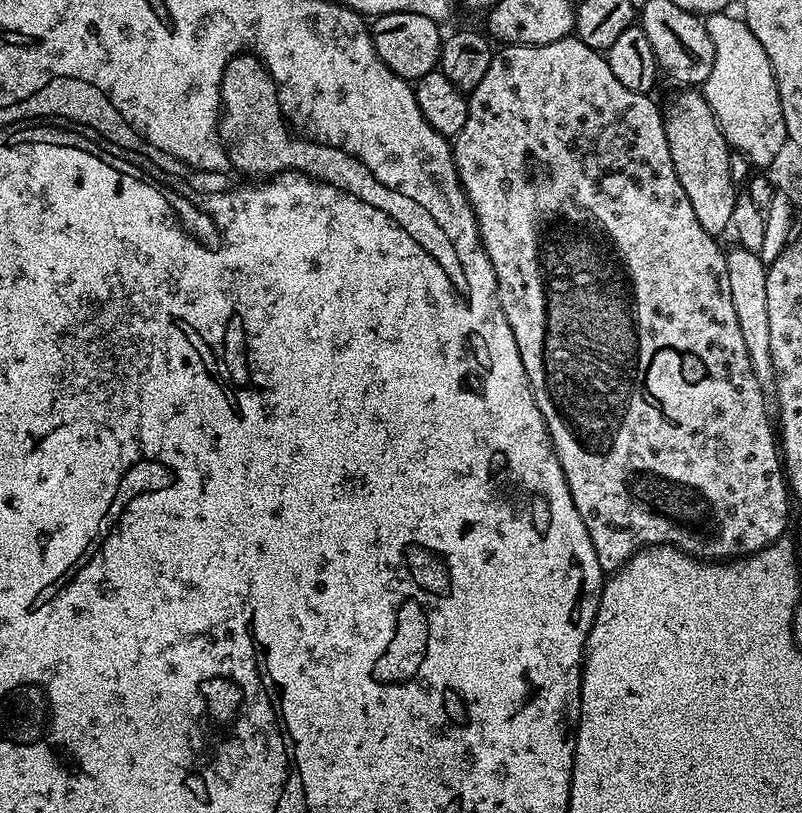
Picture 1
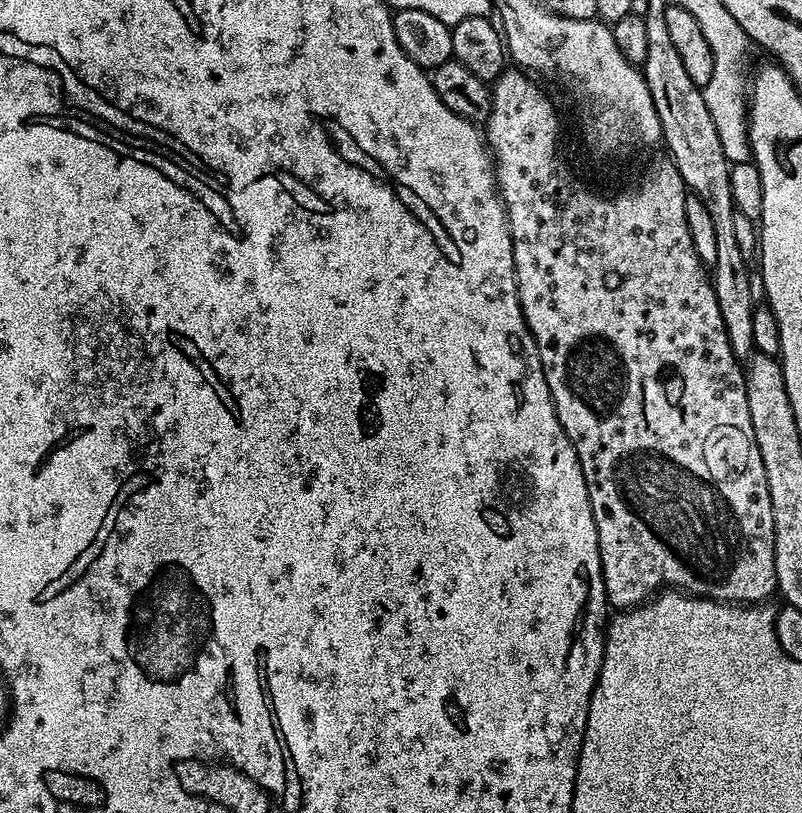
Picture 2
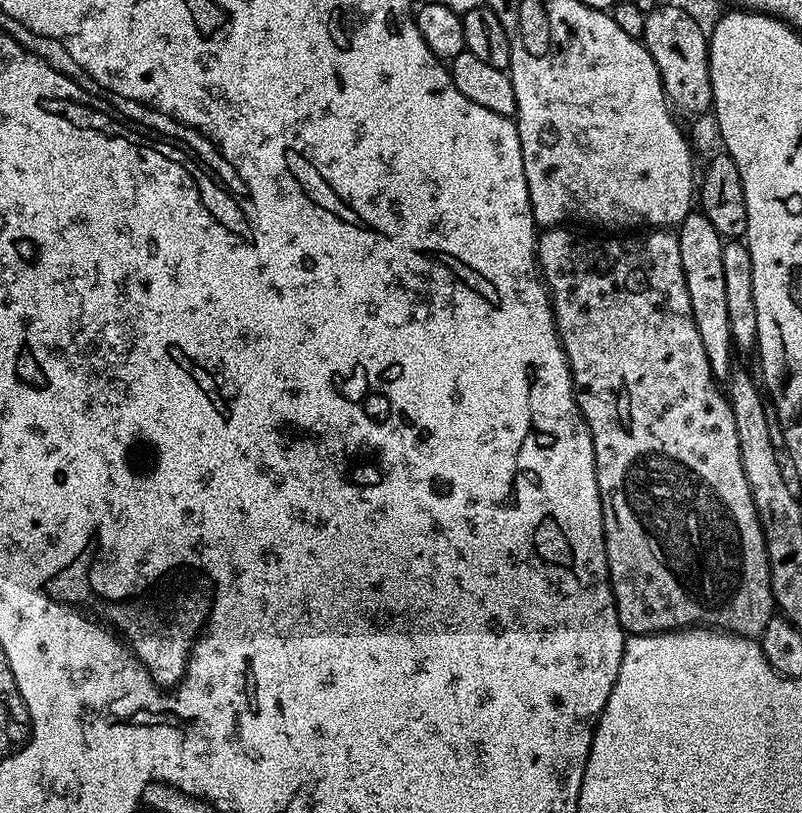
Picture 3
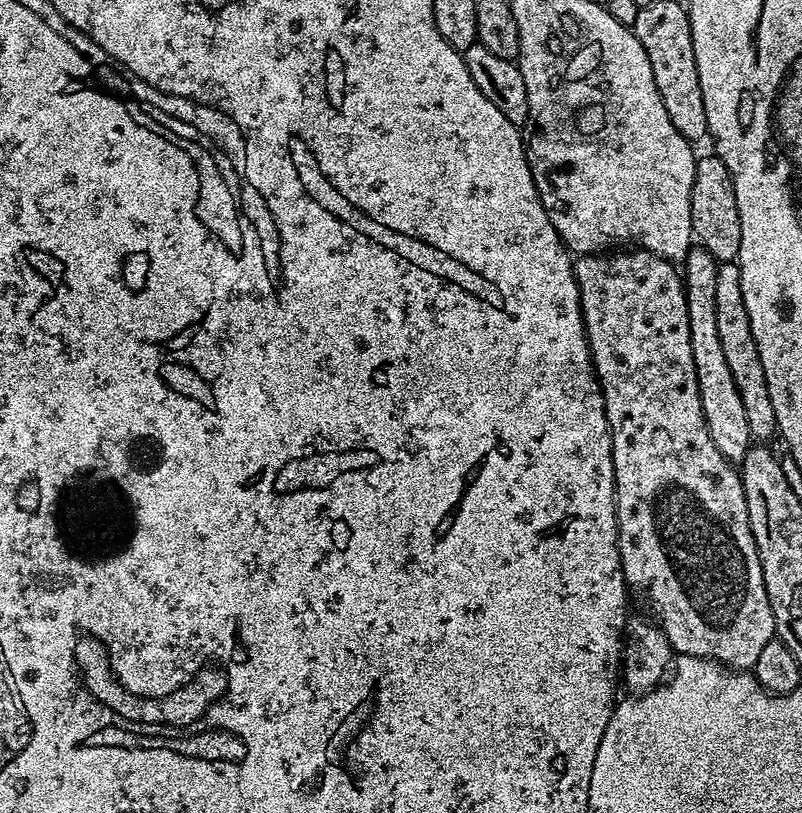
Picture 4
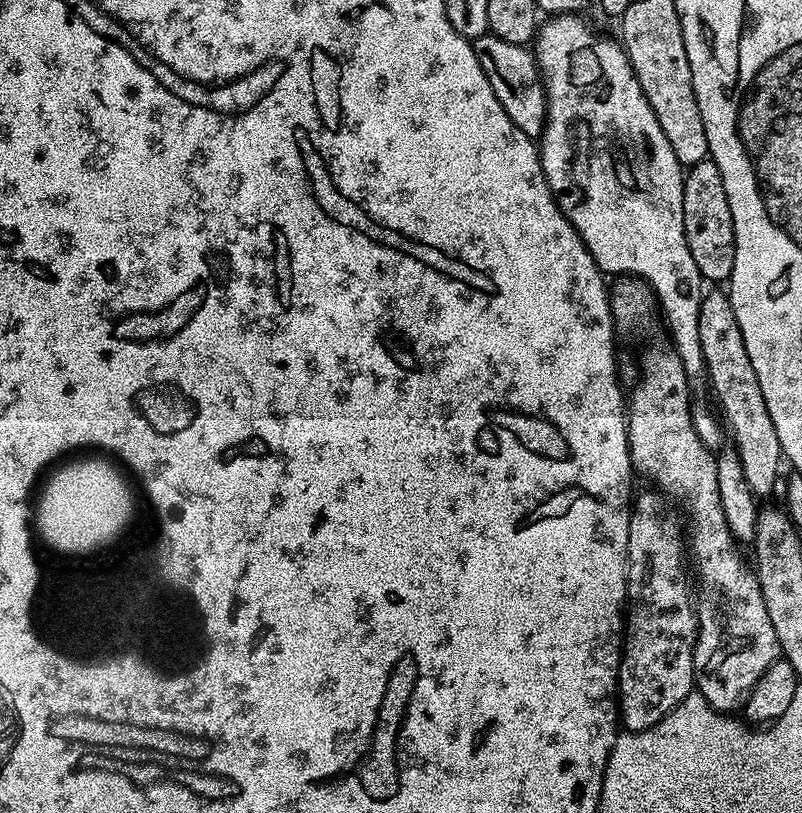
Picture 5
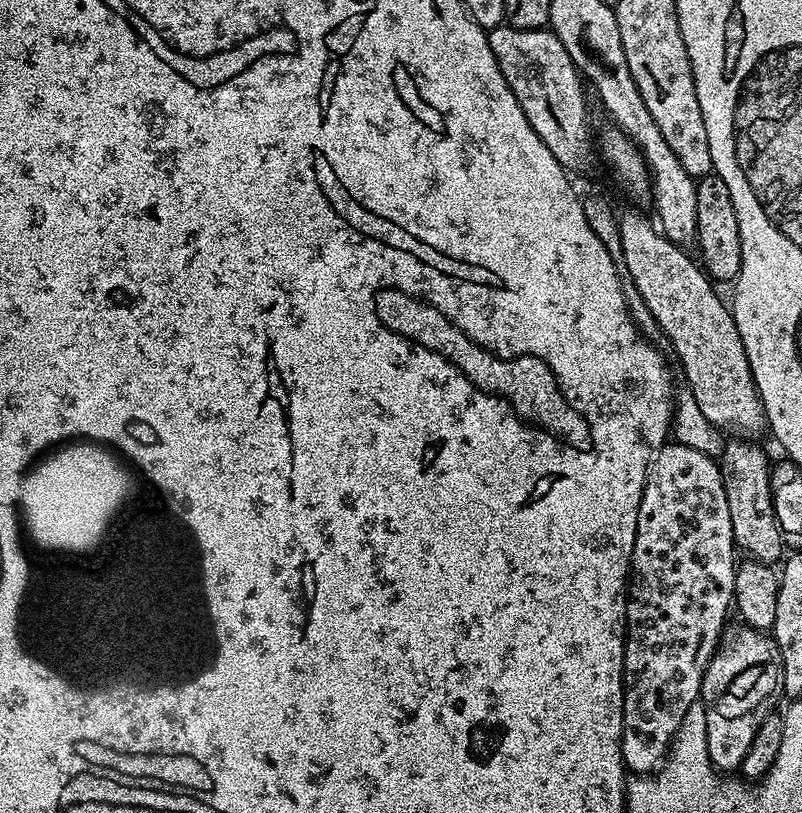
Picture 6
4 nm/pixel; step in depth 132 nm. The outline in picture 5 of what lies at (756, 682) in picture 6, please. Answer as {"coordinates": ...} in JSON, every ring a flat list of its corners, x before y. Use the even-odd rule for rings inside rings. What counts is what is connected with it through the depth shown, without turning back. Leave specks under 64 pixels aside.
{"coordinates":[[652,344,644,352,642,357,642,371,640,380,630,390,630,395,626,400,626,411,628,414,628,445,630,446,630,458,632,459,632,470,637,477,645,476,649,480,649,485,655,486,665,497,677,500,688,511,686,516,686,548,690,553,690,564,694,569,694,584,700,587,700,596,695,601,696,606,696,645,694,646,694,688,697,693,706,701,716,712,725,714,736,714,743,709,744,703,750,698,750,690,754,690,754,682,766,674,766,666,770,666,781,655,780,643,774,634,774,622,770,622,770,614,766,614,766,602,762,598,760,583,756,580,756,573,751,567,744,565,744,560,740,557,741,549,738,547,735,538,730,534,730,526,726,526,726,514,722,514,722,498,718,498,718,470,716,469,716,456,714,452,702,444,702,439,698,438,698,433,694,430,691,422,692,398,688,391,686,370,683,363,672,346,663,348,660,344]]}

